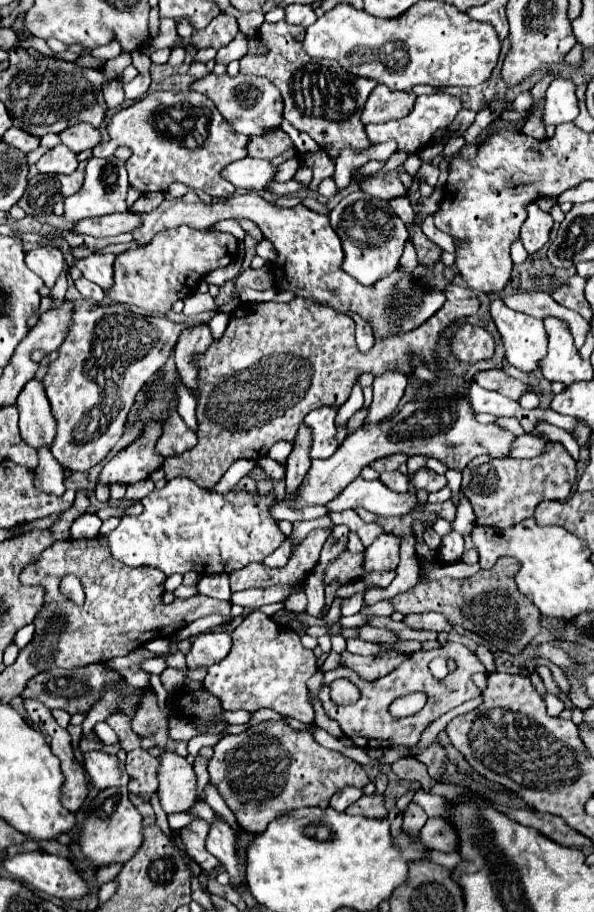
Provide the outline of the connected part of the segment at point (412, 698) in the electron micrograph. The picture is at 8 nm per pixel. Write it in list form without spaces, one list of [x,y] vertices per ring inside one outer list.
[[[416,691],[416,693],[408,693],[394,699],[388,709],[392,717],[408,717],[408,715],[418,713],[426,705],[426,701],[428,701],[428,695],[422,691]]]

